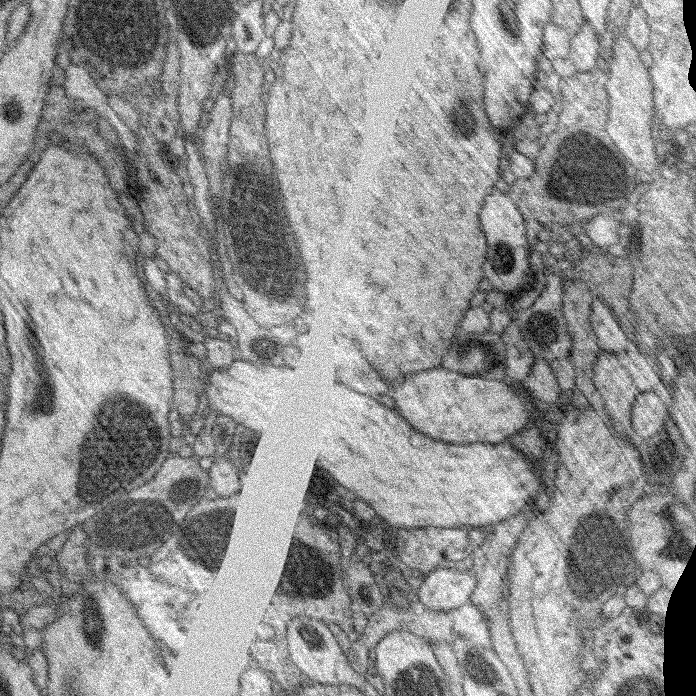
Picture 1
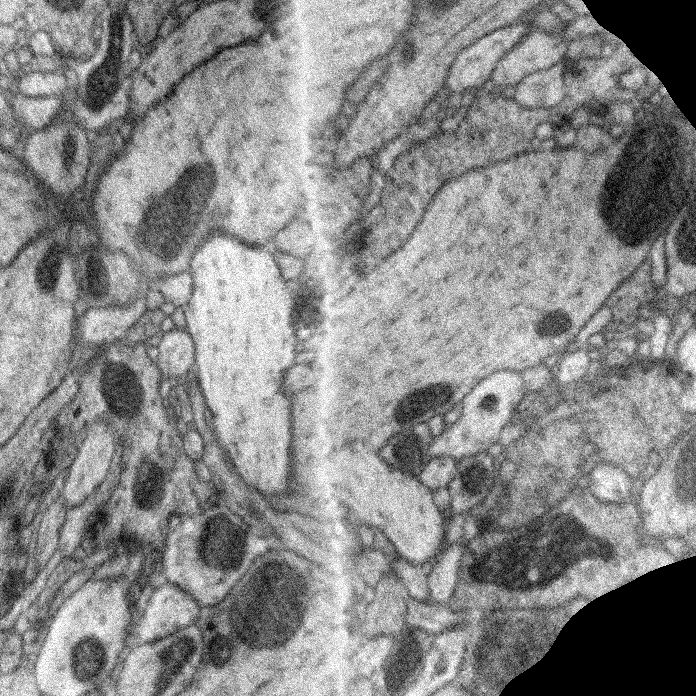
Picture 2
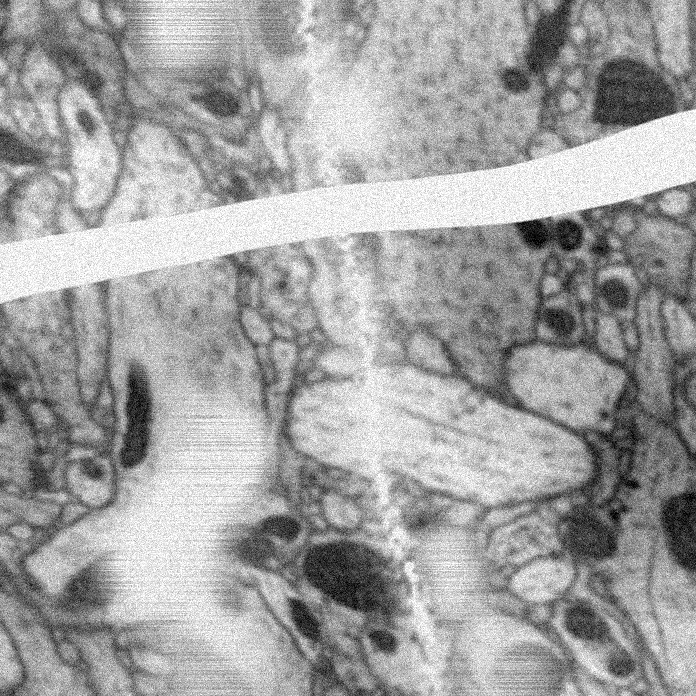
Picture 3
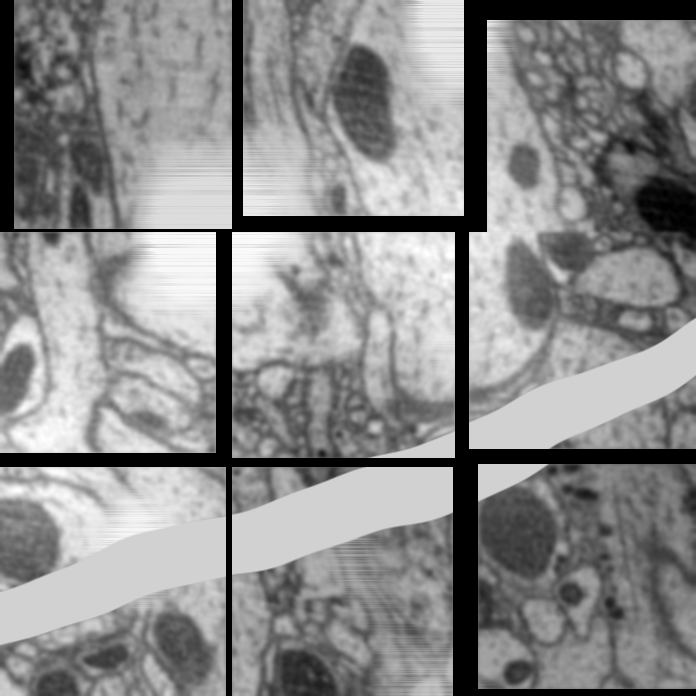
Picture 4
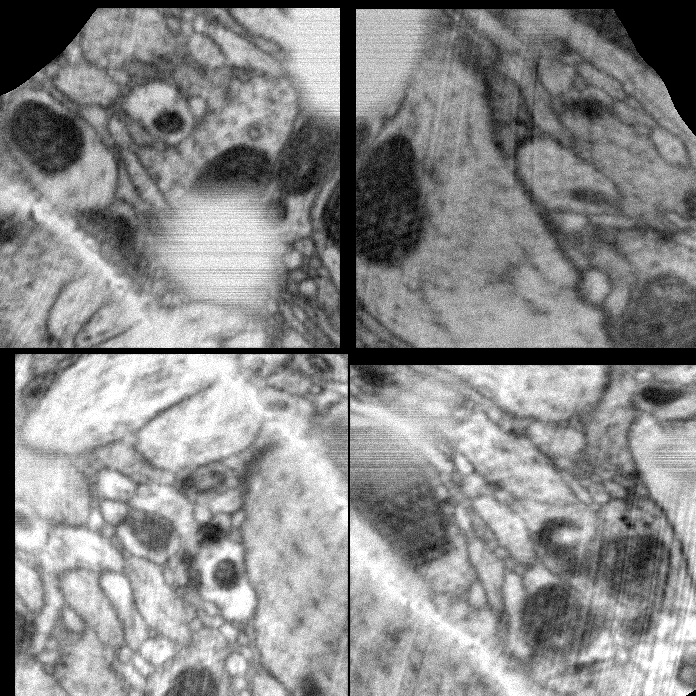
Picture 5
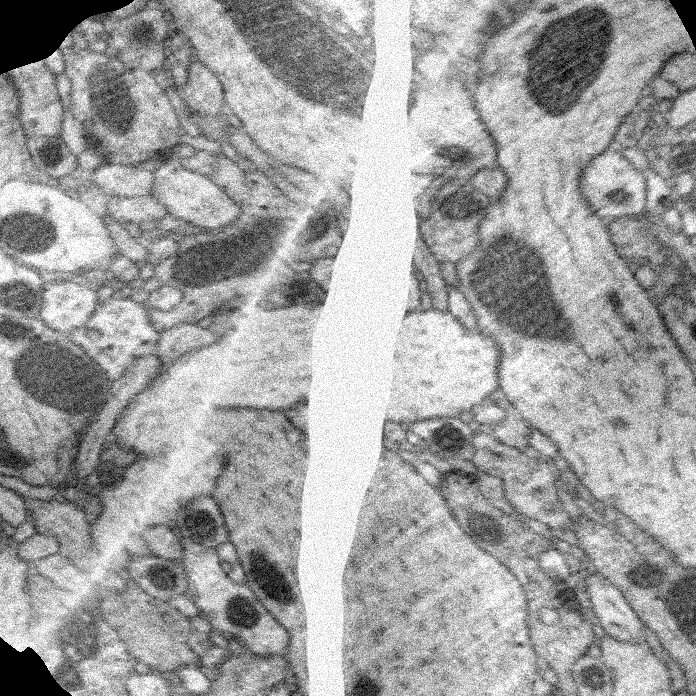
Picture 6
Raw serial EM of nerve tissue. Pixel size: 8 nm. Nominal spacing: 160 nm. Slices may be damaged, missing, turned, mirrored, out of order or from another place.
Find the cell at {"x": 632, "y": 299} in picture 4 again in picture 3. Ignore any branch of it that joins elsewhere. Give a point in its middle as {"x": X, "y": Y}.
{"x": 581, "y": 389}

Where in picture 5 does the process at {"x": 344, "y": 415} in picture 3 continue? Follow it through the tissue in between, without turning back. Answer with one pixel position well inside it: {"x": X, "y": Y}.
{"x": 105, "y": 393}

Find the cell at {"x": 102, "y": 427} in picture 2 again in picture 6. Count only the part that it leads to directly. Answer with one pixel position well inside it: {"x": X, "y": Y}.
{"x": 191, "y": 196}

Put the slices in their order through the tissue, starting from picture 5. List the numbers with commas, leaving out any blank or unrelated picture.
5, 1, 3, 6, 2, 4

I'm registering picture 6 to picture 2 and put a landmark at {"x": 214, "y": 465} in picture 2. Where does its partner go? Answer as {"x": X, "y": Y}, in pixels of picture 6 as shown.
{"x": 212, "y": 339}

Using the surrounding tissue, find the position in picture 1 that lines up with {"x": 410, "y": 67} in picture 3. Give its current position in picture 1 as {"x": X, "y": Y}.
{"x": 326, "y": 87}

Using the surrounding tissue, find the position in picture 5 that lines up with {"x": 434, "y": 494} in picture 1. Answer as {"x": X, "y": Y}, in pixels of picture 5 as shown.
{"x": 158, "y": 358}

